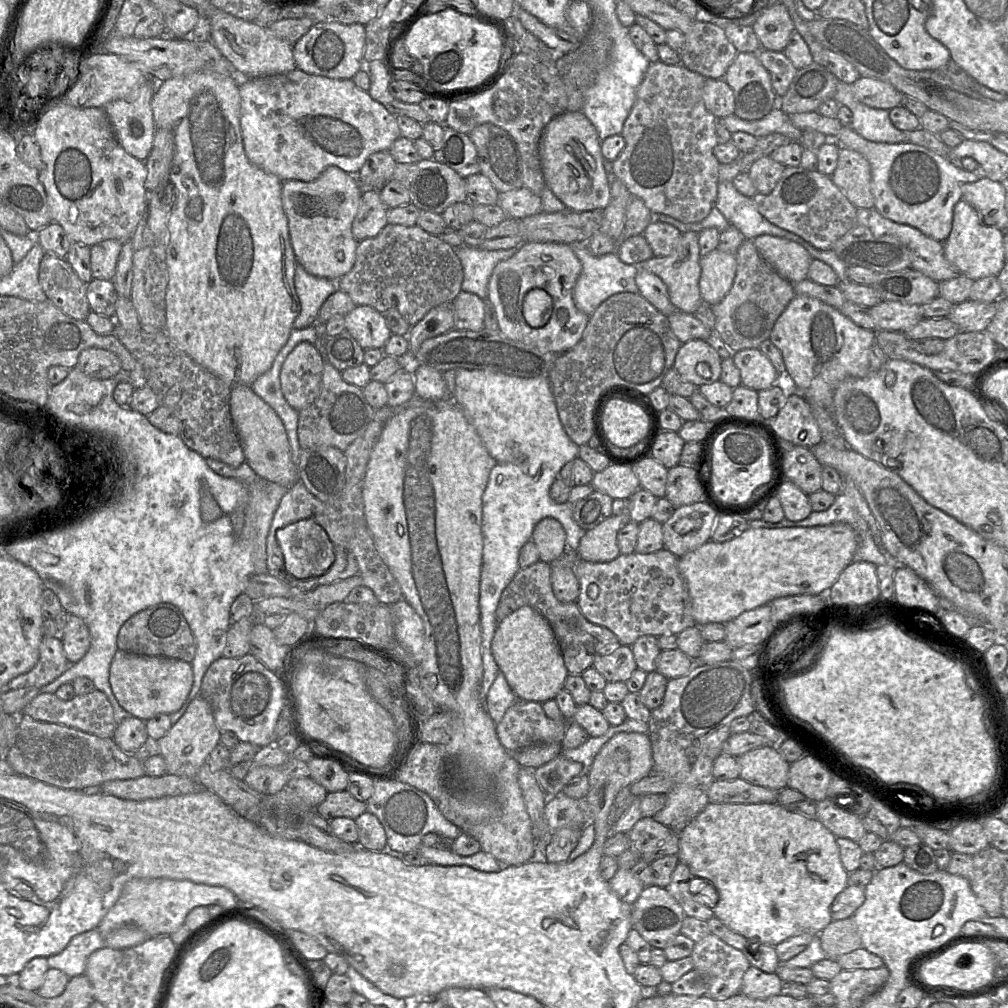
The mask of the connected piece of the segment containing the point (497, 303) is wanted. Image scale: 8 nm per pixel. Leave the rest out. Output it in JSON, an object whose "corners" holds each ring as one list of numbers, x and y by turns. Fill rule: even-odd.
{"corners":[[557,242,523,243,516,249,516,253,511,258,496,265,489,280,488,300,496,311,500,331,512,340,534,346,544,352,564,353,574,348,582,339,590,319,590,316,577,308,574,301,574,288,581,271,582,264,569,244],[532,289,545,290,553,300,553,311,550,320,541,328,530,326,523,314,524,298]]}

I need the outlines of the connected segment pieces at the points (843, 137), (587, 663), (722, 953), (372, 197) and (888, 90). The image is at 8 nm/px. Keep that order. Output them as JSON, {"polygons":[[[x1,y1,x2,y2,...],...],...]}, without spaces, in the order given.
{"polygons":[[[843,126,839,133,830,139,834,141,838,139,843,147,859,152,870,163,874,209,884,218,896,223,910,225,926,236,940,242,945,242,951,233,954,207,963,199,963,186,985,177,981,171,966,171,958,167,949,158,916,144,869,141,860,136,850,126]],[[538,561,518,571,501,594,496,609,498,624,523,606,534,608,547,619,554,631,569,674,581,675,587,668,592,667,597,656,609,655,621,645,612,631,588,621,576,601,563,603,556,598,552,589,549,563]],[[712,934,695,943,690,957,694,969,704,975,705,996,711,999,727,999,740,993,743,976,751,966,743,952]],[[367,190,362,194,357,214,352,222,352,233,358,241,375,237,388,224,389,207,381,200,379,191]],[[860,77,851,86,855,98,869,107,891,110,901,105,903,94,889,83]]]}

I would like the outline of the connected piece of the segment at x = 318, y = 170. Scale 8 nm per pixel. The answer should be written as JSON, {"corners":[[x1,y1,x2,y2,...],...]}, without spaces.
{"corners":[[298,68,293,71,264,76,258,78,244,78,237,81,241,98,240,126,243,138,244,150,249,161,267,173,274,174,282,181,295,179,301,181,313,181,317,179,328,166,337,166,343,171,357,175,365,160,373,153,389,150,391,145,401,136,397,118,389,113,380,102,374,100,368,91,356,86,352,79,333,79,325,76,312,75]]}

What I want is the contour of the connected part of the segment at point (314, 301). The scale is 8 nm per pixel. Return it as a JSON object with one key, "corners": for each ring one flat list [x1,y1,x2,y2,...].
{"corners":[[298,262,295,266,294,285,300,302,300,313,293,327,304,329,316,324,321,306,338,287,336,281,309,274]]}

